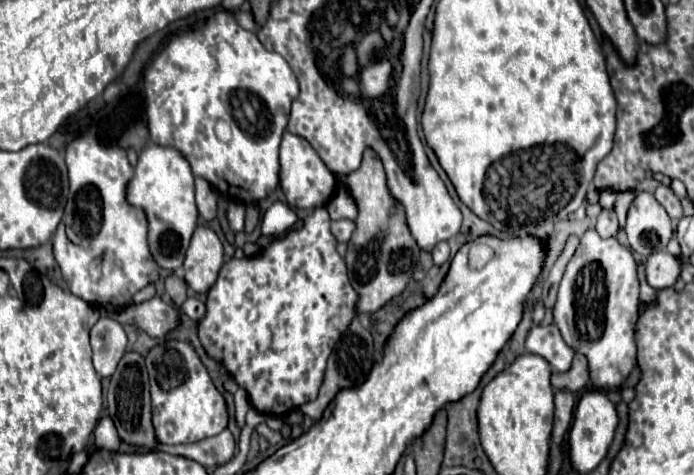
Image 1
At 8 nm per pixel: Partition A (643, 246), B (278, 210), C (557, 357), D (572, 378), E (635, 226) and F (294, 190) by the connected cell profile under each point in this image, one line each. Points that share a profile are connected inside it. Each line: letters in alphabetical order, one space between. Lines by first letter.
A E
B
C
D
F

